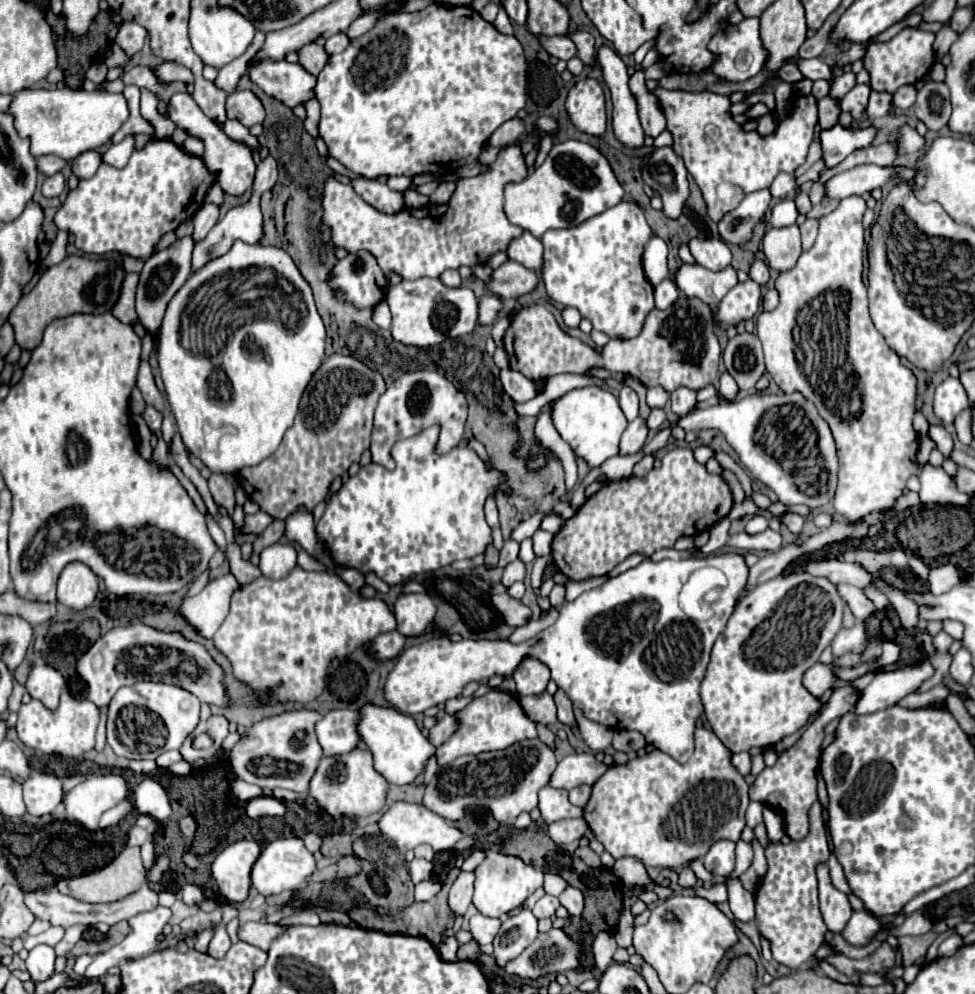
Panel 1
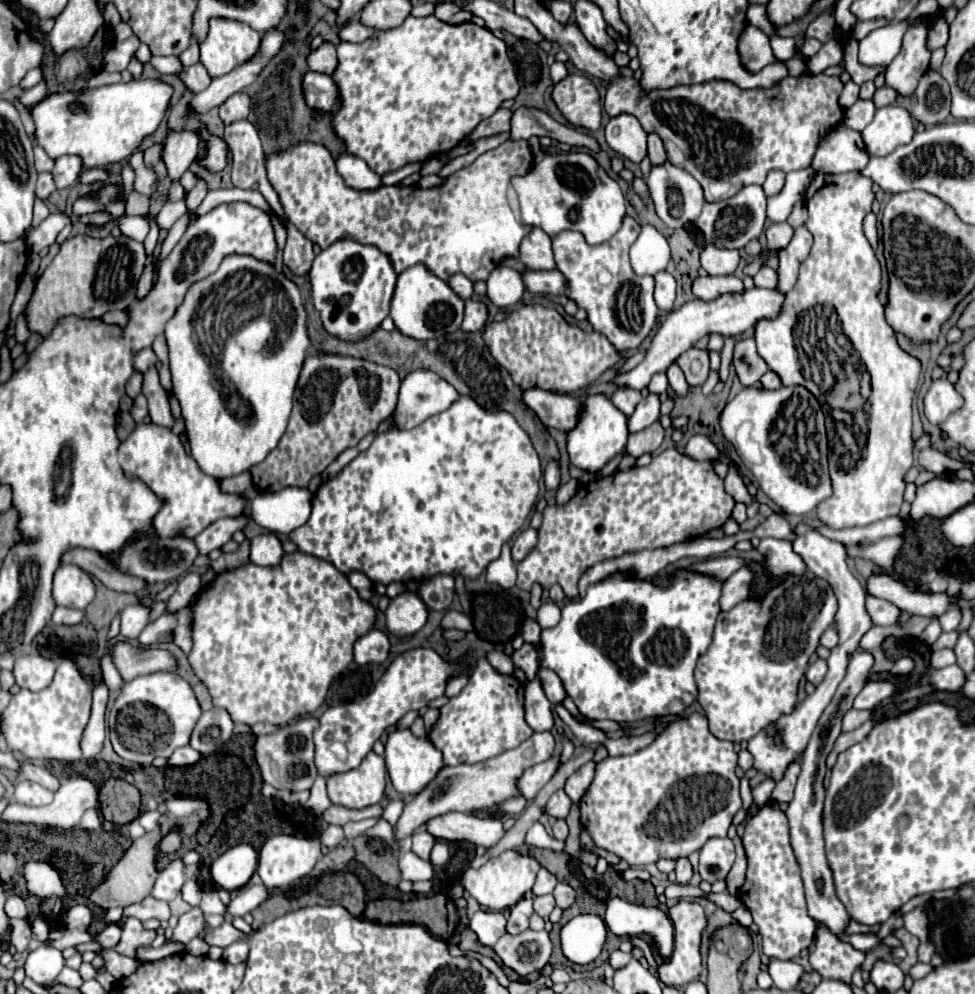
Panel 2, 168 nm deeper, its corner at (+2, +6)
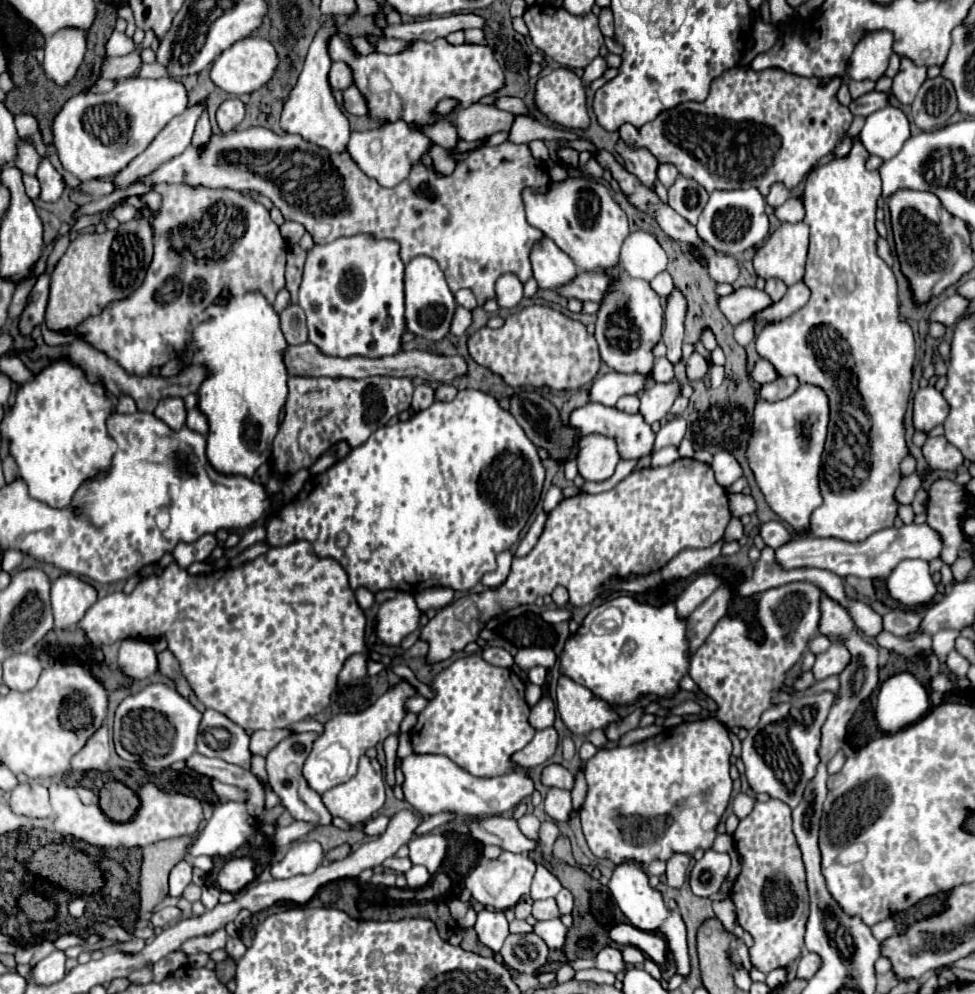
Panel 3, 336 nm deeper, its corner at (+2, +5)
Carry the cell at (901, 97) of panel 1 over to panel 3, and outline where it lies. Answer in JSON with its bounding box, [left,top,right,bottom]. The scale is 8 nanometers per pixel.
[849,91,889,117]

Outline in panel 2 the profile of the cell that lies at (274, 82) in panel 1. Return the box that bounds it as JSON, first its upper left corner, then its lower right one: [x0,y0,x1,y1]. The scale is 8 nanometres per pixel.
[305,72,341,112]

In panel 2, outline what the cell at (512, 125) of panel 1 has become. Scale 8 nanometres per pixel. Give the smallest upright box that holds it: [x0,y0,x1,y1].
[469,108,511,140]

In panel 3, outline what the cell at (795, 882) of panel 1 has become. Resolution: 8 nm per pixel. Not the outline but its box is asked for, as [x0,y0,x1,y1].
[731,799,809,973]

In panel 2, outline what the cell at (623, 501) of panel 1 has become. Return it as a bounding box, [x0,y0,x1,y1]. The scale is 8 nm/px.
[515,448,735,598]

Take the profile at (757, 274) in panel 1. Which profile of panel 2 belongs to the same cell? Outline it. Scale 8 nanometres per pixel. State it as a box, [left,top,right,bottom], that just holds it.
[753,266,779,288]

